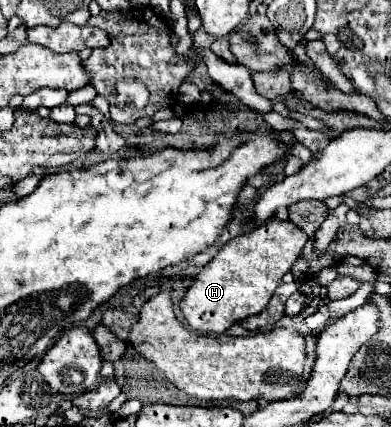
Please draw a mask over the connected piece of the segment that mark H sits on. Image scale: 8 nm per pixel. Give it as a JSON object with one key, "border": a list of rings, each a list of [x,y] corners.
{"border":[[[270,219],[262,227],[228,241],[218,255],[200,269],[180,303],[190,327],[200,333],[224,333],[230,325],[260,313],[268,305],[284,273],[296,263],[306,241],[308,235],[300,227],[292,221],[278,219]]]}

